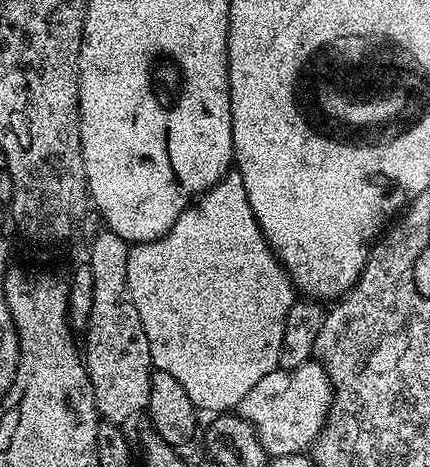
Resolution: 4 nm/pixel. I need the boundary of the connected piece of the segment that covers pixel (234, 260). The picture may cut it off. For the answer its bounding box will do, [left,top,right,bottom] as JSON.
[127,168,297,411]

